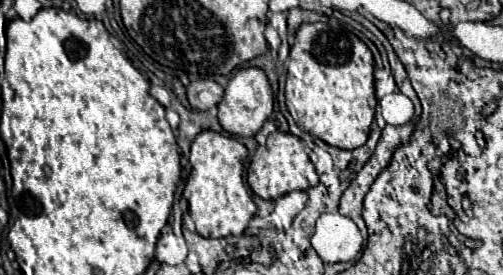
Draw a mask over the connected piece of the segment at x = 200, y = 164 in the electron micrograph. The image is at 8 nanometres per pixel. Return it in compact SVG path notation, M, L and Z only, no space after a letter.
M205 130L191 144L191 174L183 188L183 198L189 204L189 214L195 222L197 234L205 238L225 238L241 236L255 216L257 206L251 200L243 182L243 162L247 158L247 148L233 136L223 136L219 132Z

